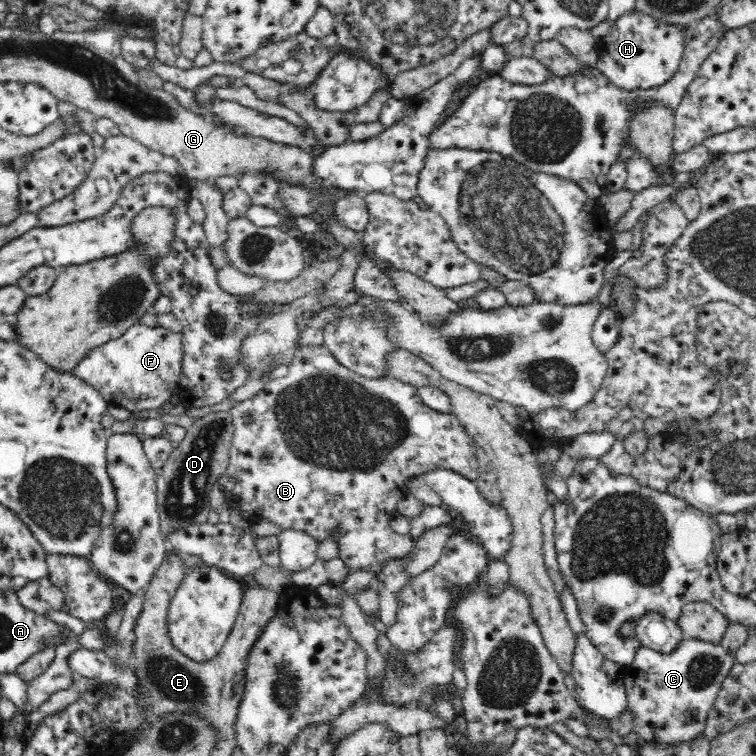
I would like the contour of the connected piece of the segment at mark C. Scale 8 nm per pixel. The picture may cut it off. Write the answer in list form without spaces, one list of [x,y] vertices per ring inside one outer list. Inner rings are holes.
[[[685,637],[680,640],[679,645],[676,648],[669,652],[668,654],[662,654],[661,652],[656,652],[656,650],[652,648],[644,648],[640,647],[634,653],[634,660],[632,662],[623,667],[622,672],[622,680],[623,685],[625,686],[625,692],[627,694],[627,708],[634,713],[636,716],[636,726],[635,731],[638,733],[640,739],[642,738],[642,742],[644,743],[658,743],[664,745],[674,745],[682,742],[692,741],[694,738],[697,738],[697,734],[703,733],[705,730],[705,723],[707,720],[707,716],[712,709],[712,704],[716,700],[716,696],[718,691],[720,690],[722,681],[730,674],[732,665],[736,662],[735,660],[735,651],[722,646],[721,643],[718,642],[706,642],[700,639],[694,639]]]

